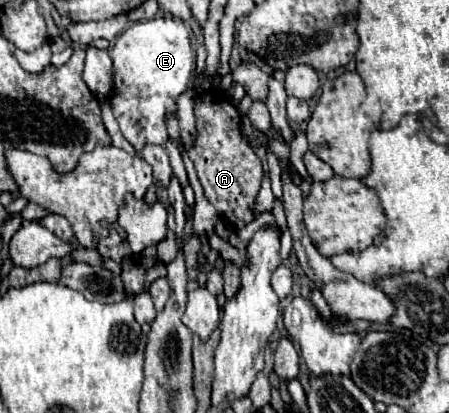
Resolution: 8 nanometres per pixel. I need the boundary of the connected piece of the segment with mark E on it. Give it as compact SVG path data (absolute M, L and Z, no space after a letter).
M157 17L149 21L131 23L117 39L111 51L113 57L113 93L111 107L121 127L123 137L135 147L137 153L145 145L165 147L167 117L177 119L177 101L193 79L195 49L191 31L179 17Z

